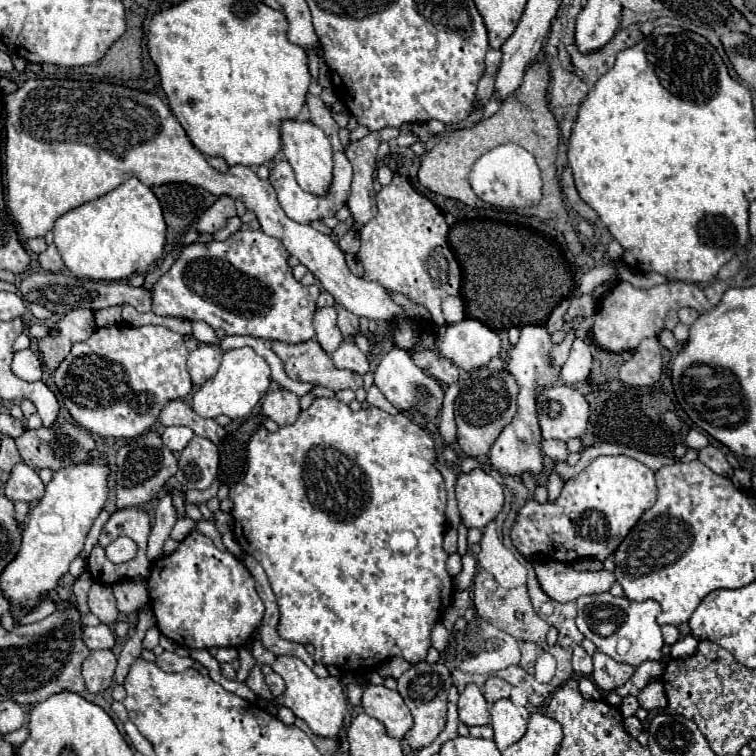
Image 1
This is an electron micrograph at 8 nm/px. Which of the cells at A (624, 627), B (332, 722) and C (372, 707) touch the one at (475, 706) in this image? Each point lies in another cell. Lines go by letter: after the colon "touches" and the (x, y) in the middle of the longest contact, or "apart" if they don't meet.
A: apart
B: apart
C: apart

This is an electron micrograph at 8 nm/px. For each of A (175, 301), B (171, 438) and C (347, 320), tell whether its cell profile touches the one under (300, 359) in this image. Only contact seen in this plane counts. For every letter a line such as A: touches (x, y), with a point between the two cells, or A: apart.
A: touches (289, 343)
B: apart
C: apart

